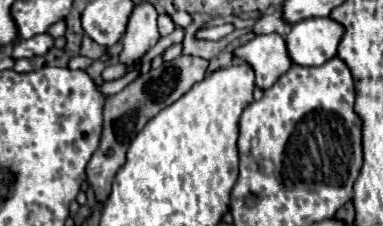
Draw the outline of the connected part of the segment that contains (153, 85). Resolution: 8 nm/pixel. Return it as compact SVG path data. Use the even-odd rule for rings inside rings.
M178 56L172 62L162 62L158 70L150 70L146 74L140 74L134 82L130 82L122 92L106 100L104 106L104 130L102 130L102 140L98 150L94 152L92 160L86 166L88 182L92 184L96 192L98 204L104 204L108 200L108 192L112 186L112 180L118 172L118 168L126 160L126 150L130 140L144 128L144 124L168 108L168 104L174 104L180 96L184 96L196 82L204 80L208 70L208 60L198 58L198 56Z

